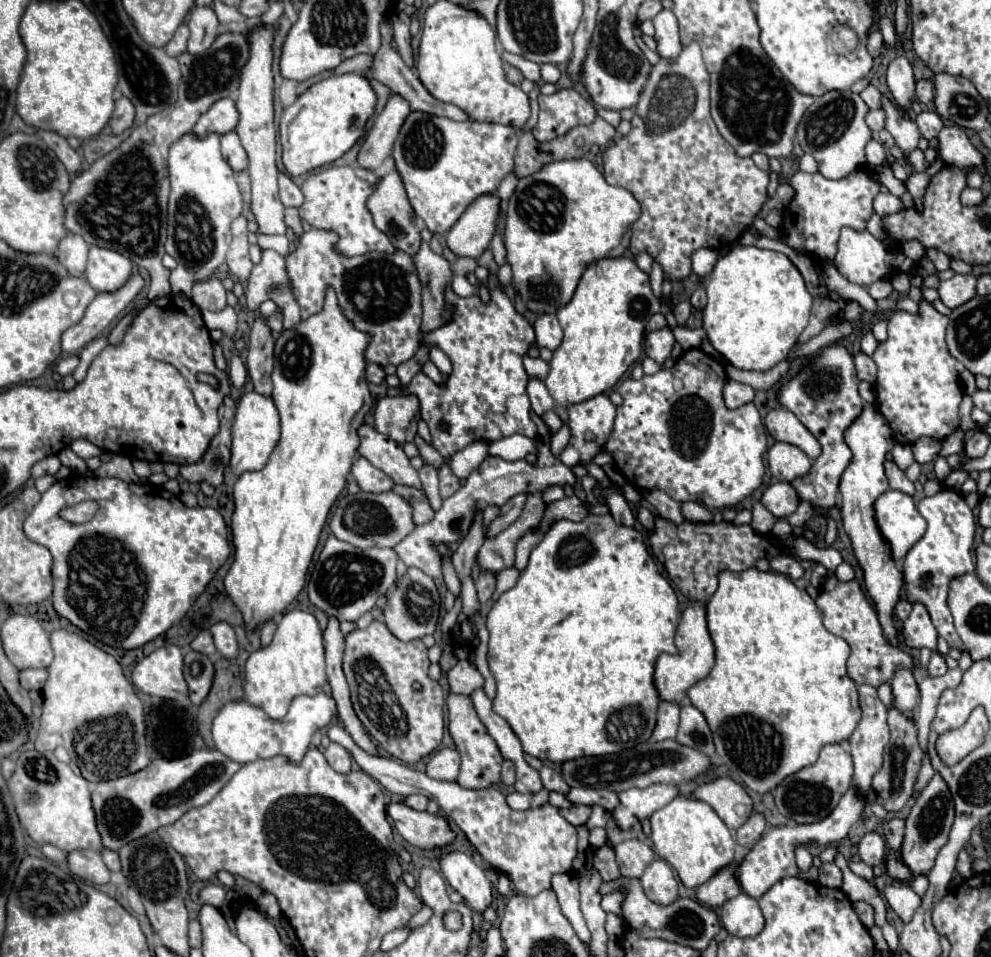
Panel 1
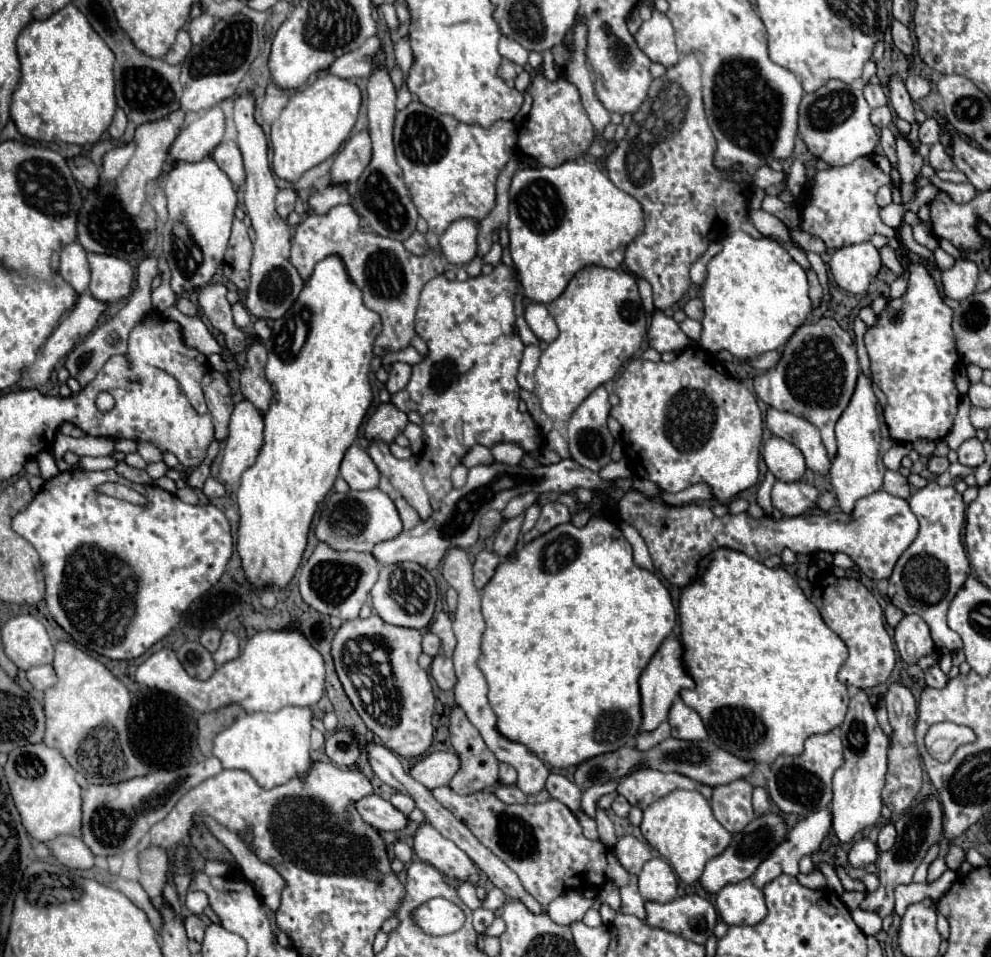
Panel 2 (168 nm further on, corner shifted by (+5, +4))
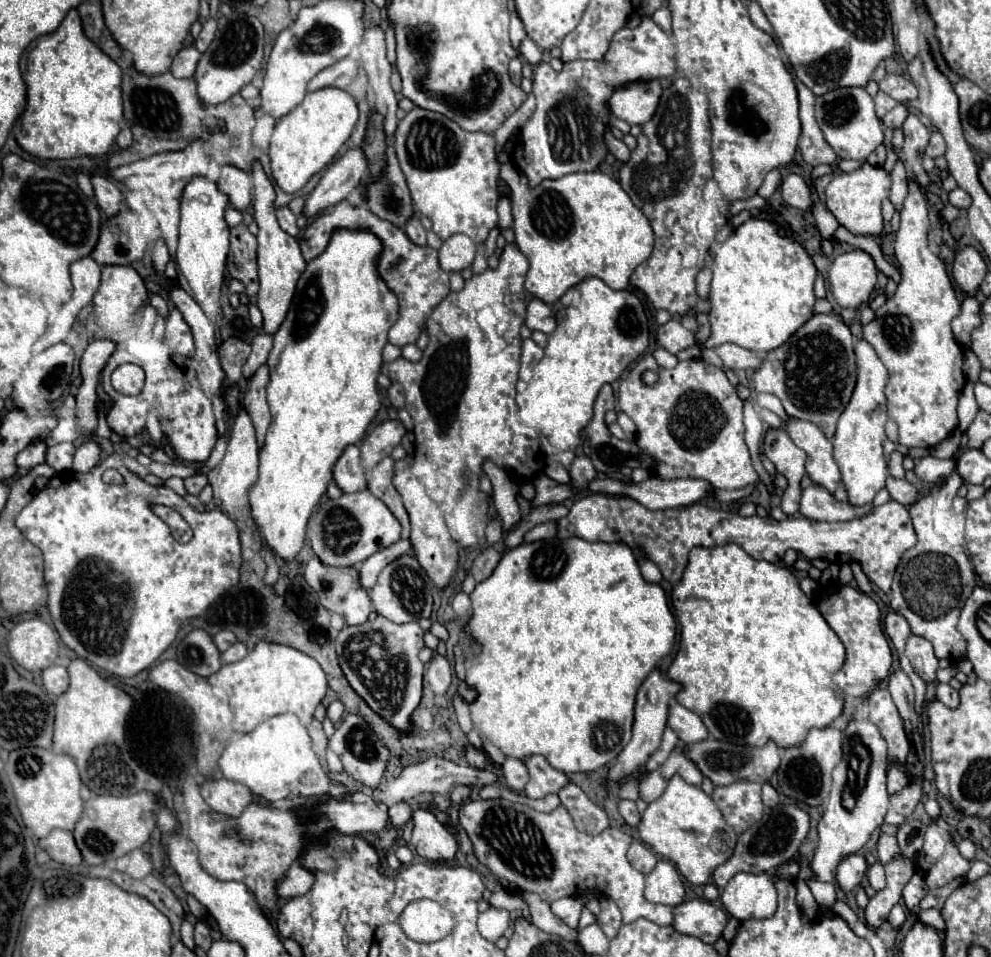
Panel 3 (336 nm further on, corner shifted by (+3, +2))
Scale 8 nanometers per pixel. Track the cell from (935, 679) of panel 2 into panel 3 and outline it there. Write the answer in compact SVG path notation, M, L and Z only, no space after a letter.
M939 683L939 685L937 685L937 699L939 699L941 703L945 703L947 707L951 707L951 709L959 707L959 693L957 693L951 685Z

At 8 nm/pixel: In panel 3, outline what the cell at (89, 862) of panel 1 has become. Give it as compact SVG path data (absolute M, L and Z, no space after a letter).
M55 829L47 837L39 839L39 847L45 849L49 857L57 863L63 863L63 865L81 865L83 863L83 857L79 849L75 847L71 831Z

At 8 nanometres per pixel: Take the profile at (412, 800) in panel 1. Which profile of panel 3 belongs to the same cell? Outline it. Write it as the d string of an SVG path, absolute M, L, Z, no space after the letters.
M397 803L393 807L389 807L389 821L393 827L401 827L403 823L407 823L411 819L413 809L407 803Z

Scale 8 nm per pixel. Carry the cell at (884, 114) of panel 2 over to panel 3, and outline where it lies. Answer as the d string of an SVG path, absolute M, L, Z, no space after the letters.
M899 103L895 109L891 109L891 111L883 117L883 125L885 125L885 127L891 127L891 129L897 129L897 127L903 125L903 121L907 119L907 115L909 115L909 109L907 109L903 103Z

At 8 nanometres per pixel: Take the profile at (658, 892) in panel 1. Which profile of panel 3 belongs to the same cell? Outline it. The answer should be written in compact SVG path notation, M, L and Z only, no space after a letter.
M661 859L655 869L645 877L645 899L661 905L679 905L685 899L685 885L671 861Z

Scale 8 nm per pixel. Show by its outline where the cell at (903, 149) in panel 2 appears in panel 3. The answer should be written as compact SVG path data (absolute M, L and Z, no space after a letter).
M909 181L909 195L905 199L901 211L901 227L895 233L895 257L899 261L901 281L897 285L895 295L877 309L877 317L863 327L863 339L867 339L883 365L889 371L889 383L885 387L887 395L887 413L899 427L899 443L913 449L913 447L935 447L945 437L949 437L957 429L957 399L965 385L963 375L963 349L955 341L951 331L951 319L961 313L961 301L955 295L955 287L947 275L945 263L939 255L933 255L927 249L927 231L929 225L929 205L917 181Z

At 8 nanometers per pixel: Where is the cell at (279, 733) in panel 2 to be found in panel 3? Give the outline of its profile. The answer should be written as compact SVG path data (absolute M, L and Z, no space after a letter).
M283 713L283 715L275 715L267 721L263 721L261 725L257 725L251 733L241 735L239 739L235 739L231 745L227 745L227 749L223 751L221 759L219 759L219 769L223 773L225 779L229 781L237 781L243 783L245 787L251 789L253 795L261 797L267 803L275 803L281 799L291 799L291 801L307 801L319 795L329 795L337 801L341 799L349 799L353 803L365 803L367 795L361 791L349 791L347 787L341 785L333 785L329 781L329 777L325 775L325 771L321 769L321 763L317 759L317 755L311 749L311 737L307 735L307 727L299 723L299 719L291 713Z

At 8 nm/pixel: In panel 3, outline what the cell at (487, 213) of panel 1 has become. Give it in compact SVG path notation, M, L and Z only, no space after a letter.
M457 233L457 235L449 237L447 241L443 241L443 245L439 249L439 265L447 273L463 271L463 269L471 267L475 253L477 253L475 243L467 235Z

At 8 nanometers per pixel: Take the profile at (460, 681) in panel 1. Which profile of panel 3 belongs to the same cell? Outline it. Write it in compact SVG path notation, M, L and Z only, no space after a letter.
M433 655L433 659L427 665L425 679L435 695L443 695L449 689L451 679L453 679L453 671L451 671L449 661L443 655Z

